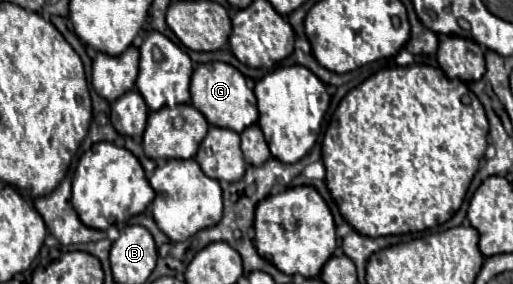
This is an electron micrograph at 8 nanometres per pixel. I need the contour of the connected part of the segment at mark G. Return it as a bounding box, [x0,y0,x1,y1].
[191,61,259,133]

